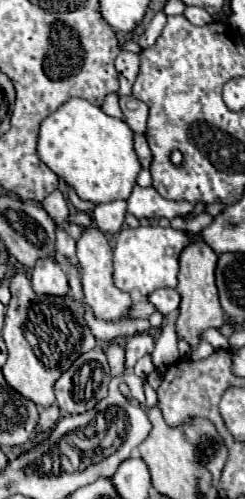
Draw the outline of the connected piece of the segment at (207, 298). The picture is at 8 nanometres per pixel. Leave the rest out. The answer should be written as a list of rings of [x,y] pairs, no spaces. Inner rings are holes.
[[[193,239],[191,245],[187,249],[183,249],[183,253],[179,257],[179,265],[181,265],[179,267],[179,285],[175,287],[175,291],[181,297],[181,305],[179,305],[179,317],[175,321],[175,329],[177,329],[179,339],[187,341],[191,345],[191,349],[197,349],[205,329],[209,329],[209,327],[219,329],[225,323],[225,313],[221,309],[217,287],[215,287],[217,255],[203,241]]]

